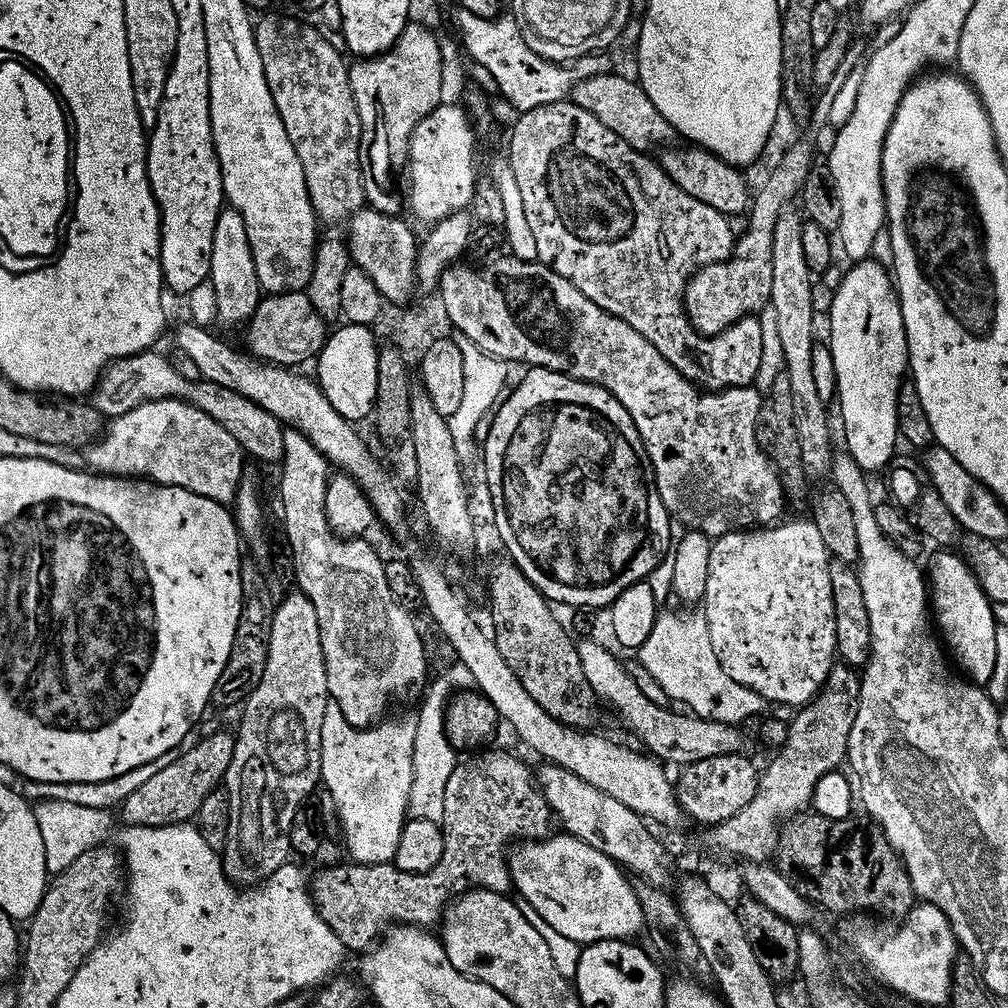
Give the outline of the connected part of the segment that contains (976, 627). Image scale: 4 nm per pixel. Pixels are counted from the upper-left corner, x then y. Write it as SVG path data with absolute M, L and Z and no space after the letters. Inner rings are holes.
M952 550L937 552L940 553L933 558L932 565L926 568L926 584L930 589L930 612L934 617L935 627L958 668L960 663L959 671L972 683L987 685L995 664L995 630L998 617L992 613L994 605L982 590L978 578L963 555L956 553L955 556Z

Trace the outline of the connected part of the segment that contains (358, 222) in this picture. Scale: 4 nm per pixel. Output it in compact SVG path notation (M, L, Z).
M359 208L346 224L346 239L351 259L355 267L366 270L374 278L374 286L384 296L385 301L404 302L414 291L416 279L416 252L418 236L415 236L396 214L380 212L377 208Z

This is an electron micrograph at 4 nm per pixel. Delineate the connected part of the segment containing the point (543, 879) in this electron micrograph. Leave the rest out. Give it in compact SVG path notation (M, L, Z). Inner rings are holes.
M549 835L542 840L524 840L509 851L506 857L508 873L512 875L512 888L520 891L519 899L532 906L542 916L546 926L581 946L599 940L632 938L640 927L644 928L646 923L642 907L635 898L632 880L624 877L625 869L602 854L602 850L594 850L594 846L582 842L577 836L556 835Z

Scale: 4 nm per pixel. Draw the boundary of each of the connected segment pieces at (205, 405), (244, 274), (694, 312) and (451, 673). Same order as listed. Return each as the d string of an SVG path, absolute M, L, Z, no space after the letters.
M156 350L119 356L104 367L100 379L96 381L90 393L92 407L97 408L105 418L126 414L126 410L134 410L134 406L144 404L147 400L167 398L185 400L195 408L201 408L203 412L210 414L216 422L234 435L249 457L254 456L264 462L276 463L283 459L286 431L283 422L237 391L208 380L182 378L182 374L178 374L178 370L171 366L167 355L159 356Z
M231 206L221 208L218 222L214 222L214 242L210 246L210 270L207 283L214 286L214 302L217 317L228 324L240 324L251 321L262 299L262 289L258 282L258 270L254 270L254 256L250 250L250 238L246 238L246 222L242 222L242 214Z
M808 128L784 153L780 156L780 161L772 168L772 173L760 184L760 189L755 189L750 200L750 207L746 213L748 225L744 228L744 233L735 237L732 246L732 255L726 260L719 260L713 264L708 264L704 268L698 269L688 279L688 284L684 287L684 311L688 314L688 321L696 327L697 332L702 332L706 336L715 336L717 332L726 330L734 322L738 322L744 316L751 316L759 313L760 309L771 298L771 250L773 249L774 228L778 222L780 212L785 211L786 204L798 196L803 189L808 173L813 171L812 155L816 152L816 132Z
M452 662L441 676L433 678L432 685L431 680L427 685L428 693L425 694L416 716L414 715L414 758L408 799L408 814L411 818L426 818L426 822L439 825L442 822L442 797L446 795L446 782L450 779L450 770L454 770L458 759L458 752L447 740L444 713L453 693L467 689L472 683L470 670L459 662Z

